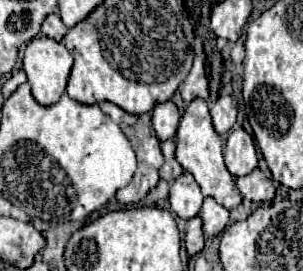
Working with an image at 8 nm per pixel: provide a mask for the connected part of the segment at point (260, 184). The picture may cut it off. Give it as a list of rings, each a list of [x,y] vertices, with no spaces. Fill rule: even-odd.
[[[255,169],[251,171],[249,175],[245,177],[239,177],[237,179],[237,187],[241,191],[241,195],[251,201],[251,203],[271,203],[273,197],[275,197],[275,187],[273,183],[263,175],[261,169]]]

